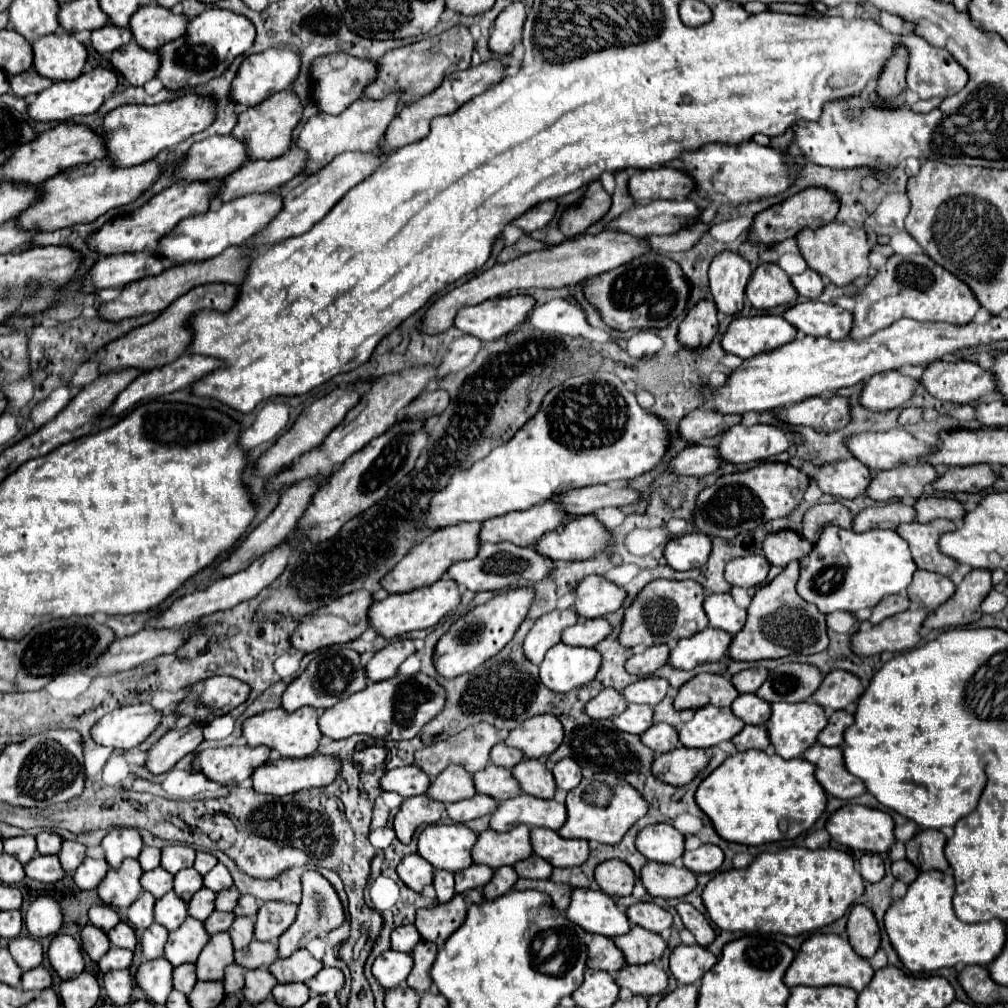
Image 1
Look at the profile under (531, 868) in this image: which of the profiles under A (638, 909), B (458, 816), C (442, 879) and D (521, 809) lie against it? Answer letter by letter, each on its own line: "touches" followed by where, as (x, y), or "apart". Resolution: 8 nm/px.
A: apart
B: apart
C: apart
D: apart

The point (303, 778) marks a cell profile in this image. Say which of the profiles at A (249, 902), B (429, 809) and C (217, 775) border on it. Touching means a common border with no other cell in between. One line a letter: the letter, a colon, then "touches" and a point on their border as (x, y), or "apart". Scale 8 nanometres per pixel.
A: apart
B: apart
C: touches (260, 765)

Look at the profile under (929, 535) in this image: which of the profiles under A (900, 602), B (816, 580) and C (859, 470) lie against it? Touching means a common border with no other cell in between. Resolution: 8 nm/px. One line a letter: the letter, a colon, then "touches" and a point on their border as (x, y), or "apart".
A: apart
B: touches (908, 548)
C: apart

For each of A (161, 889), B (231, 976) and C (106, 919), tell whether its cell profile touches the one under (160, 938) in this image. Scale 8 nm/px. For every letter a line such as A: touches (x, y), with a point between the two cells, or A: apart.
A: apart
B: apart
C: apart

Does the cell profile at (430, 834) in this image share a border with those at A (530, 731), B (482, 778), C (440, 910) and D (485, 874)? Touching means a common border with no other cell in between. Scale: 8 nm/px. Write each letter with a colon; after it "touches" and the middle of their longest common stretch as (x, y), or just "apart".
A: apart
B: apart
C: apart
D: touches (464, 868)

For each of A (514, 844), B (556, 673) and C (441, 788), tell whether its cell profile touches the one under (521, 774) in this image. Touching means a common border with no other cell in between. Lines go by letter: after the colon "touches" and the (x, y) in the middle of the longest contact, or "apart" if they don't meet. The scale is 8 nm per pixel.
A: apart
B: apart
C: apart

